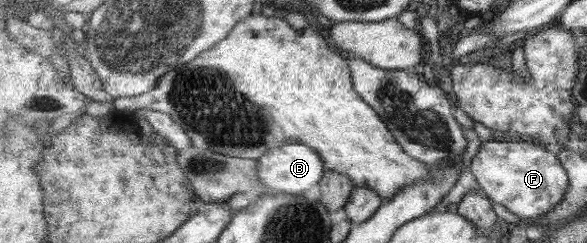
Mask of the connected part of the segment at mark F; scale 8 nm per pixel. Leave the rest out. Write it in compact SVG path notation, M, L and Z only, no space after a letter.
M498 137L482 143L468 169L476 176L484 194L515 214L519 223L533 221L552 211L564 199L570 185L568 170L560 163L559 154L550 153L543 145L527 138L516 141L512 137Z

